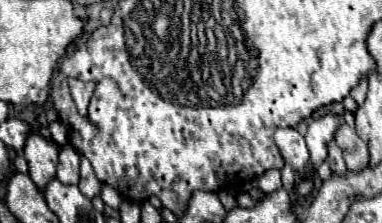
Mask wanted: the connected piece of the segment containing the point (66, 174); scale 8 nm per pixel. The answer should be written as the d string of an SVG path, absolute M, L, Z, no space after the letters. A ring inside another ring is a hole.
M64 145L60 151L60 161L58 161L58 169L56 169L58 181L62 181L64 185L76 185L80 179L78 165L80 165L78 153L70 145Z

